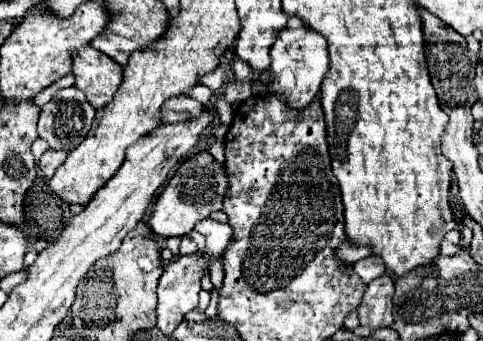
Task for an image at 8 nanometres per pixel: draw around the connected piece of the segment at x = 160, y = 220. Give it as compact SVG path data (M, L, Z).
M209 150L197 152L183 160L175 170L169 184L159 194L153 212L149 216L149 226L155 234L171 238L189 234L197 222L209 218L211 212L223 208L223 196L229 188L229 178L225 172L225 164L217 162Z

